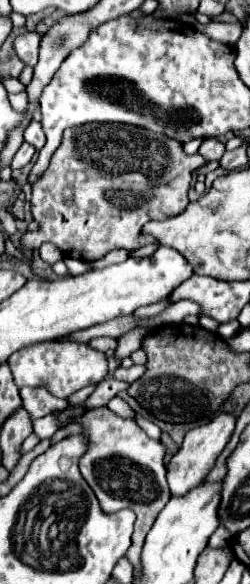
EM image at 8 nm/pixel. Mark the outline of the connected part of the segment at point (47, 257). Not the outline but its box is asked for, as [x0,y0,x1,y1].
[38,244,64,264]

